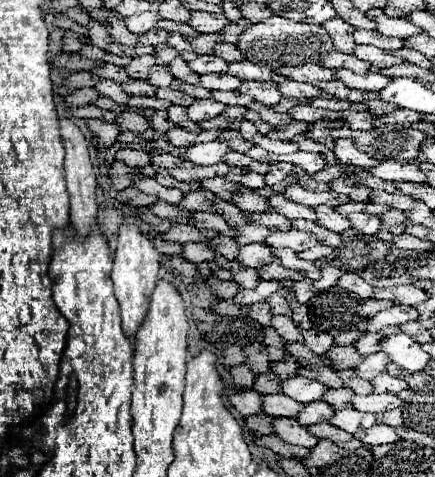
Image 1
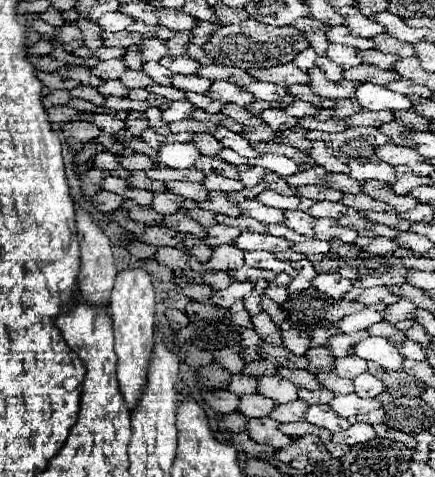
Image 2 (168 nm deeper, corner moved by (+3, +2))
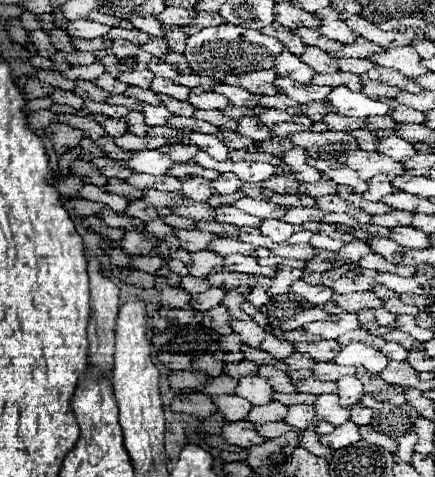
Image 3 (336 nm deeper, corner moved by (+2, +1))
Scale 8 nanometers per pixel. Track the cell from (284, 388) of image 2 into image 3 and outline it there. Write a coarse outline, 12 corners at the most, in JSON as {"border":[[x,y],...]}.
{"border":[[264,377],[238,381],[236,395],[252,405],[274,401],[276,391]]}

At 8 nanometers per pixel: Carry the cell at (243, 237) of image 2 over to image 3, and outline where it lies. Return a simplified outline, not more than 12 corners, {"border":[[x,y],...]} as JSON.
{"border":[[216,237],[210,249],[218,255],[242,253],[252,257],[268,257],[272,251],[250,243]]}

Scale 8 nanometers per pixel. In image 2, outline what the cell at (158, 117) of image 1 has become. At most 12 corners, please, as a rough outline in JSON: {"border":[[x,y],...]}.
{"border":[[131,112],[125,118],[125,128],[139,136],[149,128],[143,114]]}

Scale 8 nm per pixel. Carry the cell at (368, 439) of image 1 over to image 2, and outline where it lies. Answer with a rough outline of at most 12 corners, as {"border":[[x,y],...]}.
{"border":[[355,422],[331,436],[335,444],[359,444],[377,438],[373,426]]}

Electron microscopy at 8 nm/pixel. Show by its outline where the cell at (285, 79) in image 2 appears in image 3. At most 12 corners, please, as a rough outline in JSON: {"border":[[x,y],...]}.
{"border":[[278,73],[226,75],[222,83],[244,87],[258,95],[276,95]]}

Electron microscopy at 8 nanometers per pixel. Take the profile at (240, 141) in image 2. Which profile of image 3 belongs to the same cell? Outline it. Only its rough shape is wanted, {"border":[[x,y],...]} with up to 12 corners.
{"border":[[190,133],[190,143],[216,161],[226,161],[228,145],[206,133]]}

